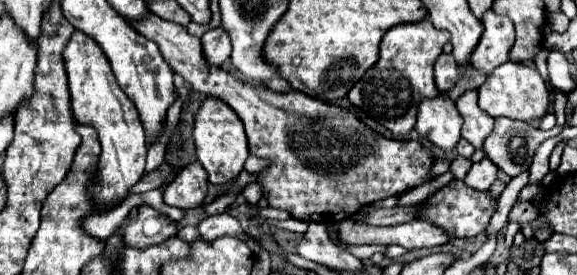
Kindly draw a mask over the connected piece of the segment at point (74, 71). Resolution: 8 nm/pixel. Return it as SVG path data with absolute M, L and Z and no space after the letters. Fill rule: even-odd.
M75 31L63 51L63 61L69 77L71 111L79 123L91 125L99 133L101 159L95 181L89 185L89 191L95 199L99 199L99 205L103 207L101 213L107 213L145 173L145 129L139 121L135 105L121 91L107 61L107 55L89 35L85 35L83 31Z

